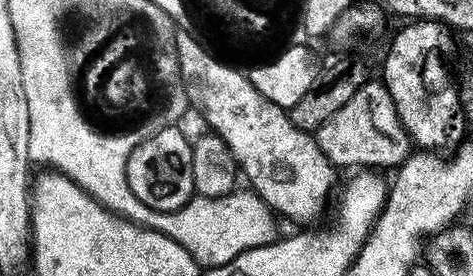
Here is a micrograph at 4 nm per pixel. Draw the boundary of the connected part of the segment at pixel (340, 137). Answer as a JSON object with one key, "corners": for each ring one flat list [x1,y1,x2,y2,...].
{"corners":[[368,80,333,116,319,126,315,139,323,154,337,168,361,165,361,168,397,168,411,153,412,142,400,123,396,106,389,96,386,83]]}

